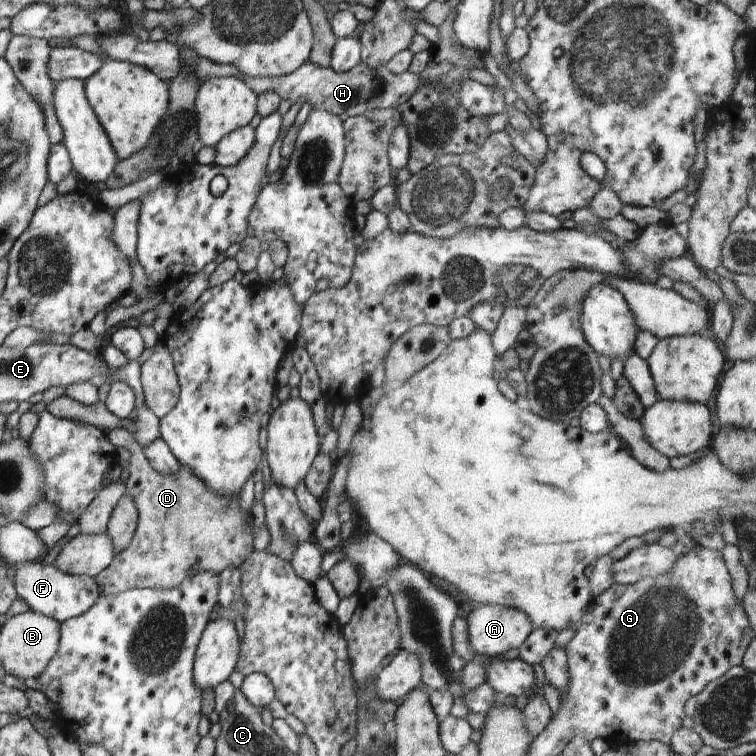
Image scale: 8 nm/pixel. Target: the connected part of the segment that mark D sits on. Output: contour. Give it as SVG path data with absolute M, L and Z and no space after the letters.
M123 427L107 432L107 437L116 447L124 447L130 451L125 494L133 498L138 511L138 522L128 548L115 554L112 562L94 578L102 595L121 593L131 588L158 591L171 589L178 586L182 579L193 577L197 572L210 571L220 574L228 566L239 568L249 558L249 554L254 550L254 526L251 512L247 514L240 509L240 496L229 497L212 492L186 465L181 465L175 475L156 472L145 457L143 448L134 441L132 432Z

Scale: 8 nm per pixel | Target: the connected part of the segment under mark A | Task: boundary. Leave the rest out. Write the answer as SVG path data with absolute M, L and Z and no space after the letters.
M479 605L467 618L473 652L496 655L519 646L534 630L525 612L516 607Z

